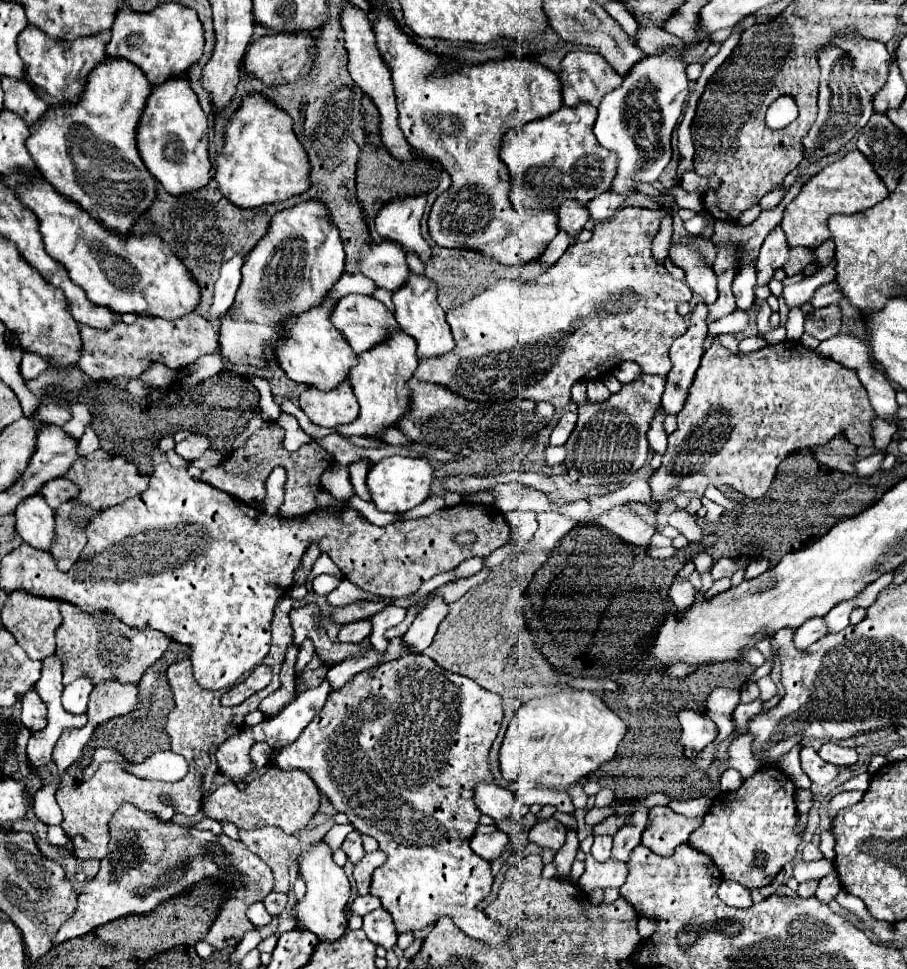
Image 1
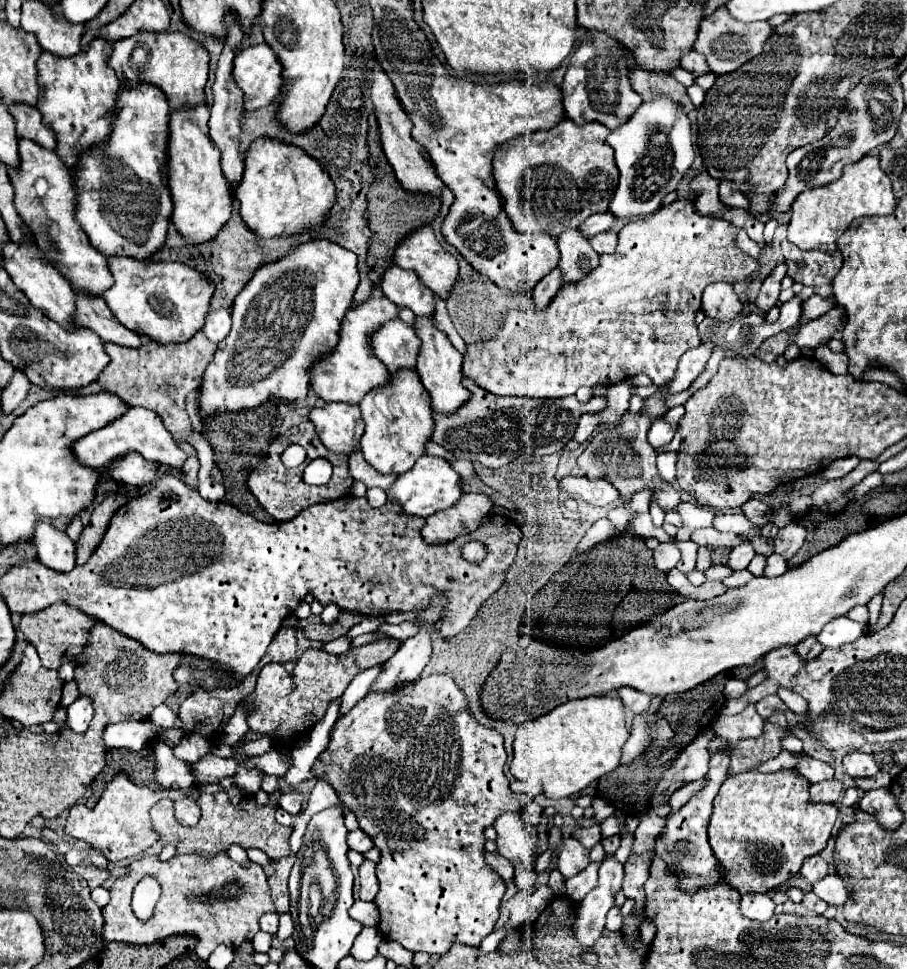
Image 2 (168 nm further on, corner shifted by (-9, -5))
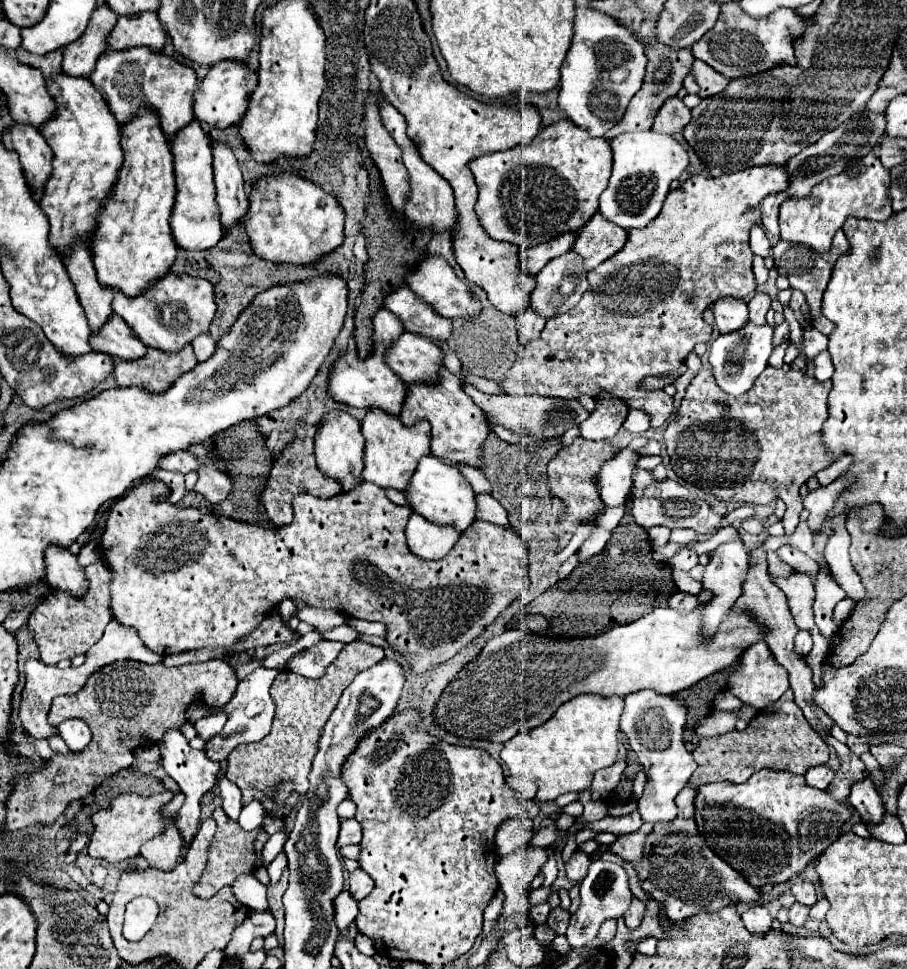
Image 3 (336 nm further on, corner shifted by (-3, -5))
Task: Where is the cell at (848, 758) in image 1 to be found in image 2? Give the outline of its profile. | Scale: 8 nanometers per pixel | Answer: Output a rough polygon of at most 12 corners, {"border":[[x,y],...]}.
{"border":[[863,751],[847,753],[843,769],[851,777],[879,771],[873,757]]}

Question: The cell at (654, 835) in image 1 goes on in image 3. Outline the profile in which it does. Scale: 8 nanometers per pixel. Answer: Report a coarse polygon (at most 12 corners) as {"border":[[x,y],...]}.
{"border":[[695,789],[677,819],[655,823],[649,857],[631,863],[673,923],[761,889],[719,859],[693,819]]}

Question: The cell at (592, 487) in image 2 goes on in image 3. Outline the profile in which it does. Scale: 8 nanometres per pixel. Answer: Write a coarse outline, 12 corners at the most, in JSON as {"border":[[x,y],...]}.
{"border":[[625,447],[601,467],[597,487],[607,507],[625,505],[639,457]]}

